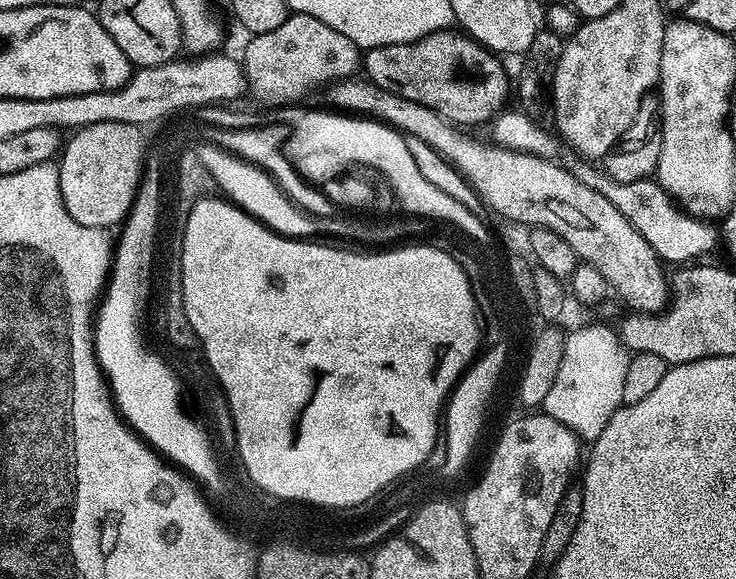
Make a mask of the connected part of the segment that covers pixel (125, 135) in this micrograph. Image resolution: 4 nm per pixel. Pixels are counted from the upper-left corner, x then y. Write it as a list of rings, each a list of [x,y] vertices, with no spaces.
[[[98,122],[71,133],[72,141],[65,143],[58,160],[62,202],[82,226],[112,230],[132,211],[132,203],[140,187],[146,167],[144,136],[135,124]]]

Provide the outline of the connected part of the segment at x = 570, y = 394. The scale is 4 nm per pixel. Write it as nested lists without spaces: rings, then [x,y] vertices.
[[[596,324],[569,331],[565,335],[562,362],[554,370],[550,391],[542,405],[543,413],[562,422],[579,439],[594,442],[623,405],[623,379],[629,365],[628,357],[627,349],[613,329]]]

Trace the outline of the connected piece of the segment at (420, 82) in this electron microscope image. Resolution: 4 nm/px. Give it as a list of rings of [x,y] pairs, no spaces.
[[[438,30],[412,44],[387,44],[369,48],[362,56],[363,75],[378,86],[382,86],[382,90],[390,90],[390,94],[398,94],[398,98],[406,98],[410,102],[418,102],[434,110],[445,122],[455,122],[457,125],[466,126],[462,124],[491,121],[505,107],[504,99],[510,96],[508,76],[500,65],[501,57],[488,51],[483,45],[477,44],[467,35],[455,36],[454,33],[455,31],[452,30]]]

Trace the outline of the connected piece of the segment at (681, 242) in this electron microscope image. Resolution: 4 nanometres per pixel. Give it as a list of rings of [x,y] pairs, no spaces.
[[[609,178],[602,180],[598,184],[600,192],[606,198],[610,198],[610,202],[614,202],[614,206],[618,206],[622,218],[626,218],[626,222],[630,222],[630,226],[634,226],[634,230],[638,230],[638,234],[642,234],[642,238],[646,238],[646,242],[650,242],[650,246],[656,251],[656,255],[660,257],[661,261],[667,262],[669,265],[672,263],[672,266],[680,266],[685,262],[696,262],[707,257],[704,255],[715,246],[716,242],[718,244],[717,229],[715,232],[708,225],[711,223],[685,211],[671,193],[655,179],[647,178],[625,184]]]

